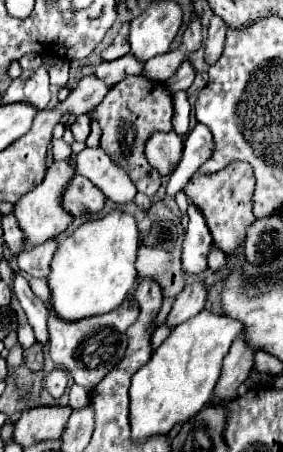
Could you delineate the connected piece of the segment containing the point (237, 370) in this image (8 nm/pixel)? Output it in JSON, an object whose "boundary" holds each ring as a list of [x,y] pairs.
{"boundary":[[[238,336],[232,342],[228,356],[224,358],[224,368],[222,368],[220,380],[214,388],[214,396],[218,396],[220,400],[236,398],[238,386],[250,376],[250,370],[254,368],[256,352],[258,352],[256,348],[250,348],[250,344],[246,344],[246,336]]]}

